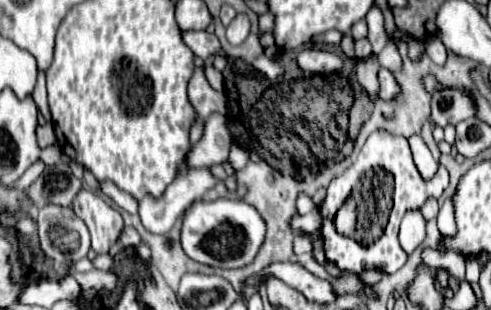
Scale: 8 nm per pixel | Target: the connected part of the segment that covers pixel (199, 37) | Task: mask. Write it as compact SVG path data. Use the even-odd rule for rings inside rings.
M184 32L182 36L184 36L184 42L190 46L190 50L198 58L206 60L210 56L224 56L226 60L230 60L228 54L222 50L220 40L214 34L208 34L208 32Z

